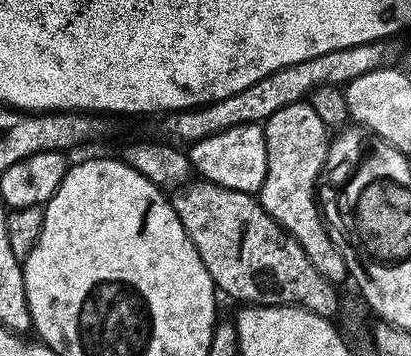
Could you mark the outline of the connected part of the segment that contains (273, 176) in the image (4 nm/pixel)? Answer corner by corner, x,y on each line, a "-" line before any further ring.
309,102
280,110
280,114
276,114
264,127
268,142
268,178
260,193
262,208
287,236
304,246
304,254
308,254
312,266
316,266
324,278
336,286
341,285
341,280
347,279
348,273
341,250
329,236
320,207
320,190
318,194
318,179
326,168
326,159
332,156
331,129

